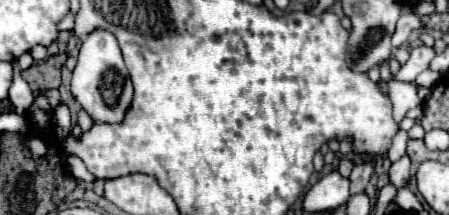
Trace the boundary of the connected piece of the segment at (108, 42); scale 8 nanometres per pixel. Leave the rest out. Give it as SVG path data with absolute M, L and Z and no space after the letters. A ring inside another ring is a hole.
M93 31L81 43L77 67L75 67L73 79L71 79L71 95L77 99L81 109L89 113L93 123L113 123L115 125L125 119L125 113L127 113L131 99L133 99L133 85L131 85L129 71L123 63L121 49L119 49L113 33ZM109 73L117 73L117 77L125 77L125 89L121 89L121 97L117 97L117 101L113 101L113 105L105 105L105 97L101 97L101 81L105 81L105 77L109 77Z

